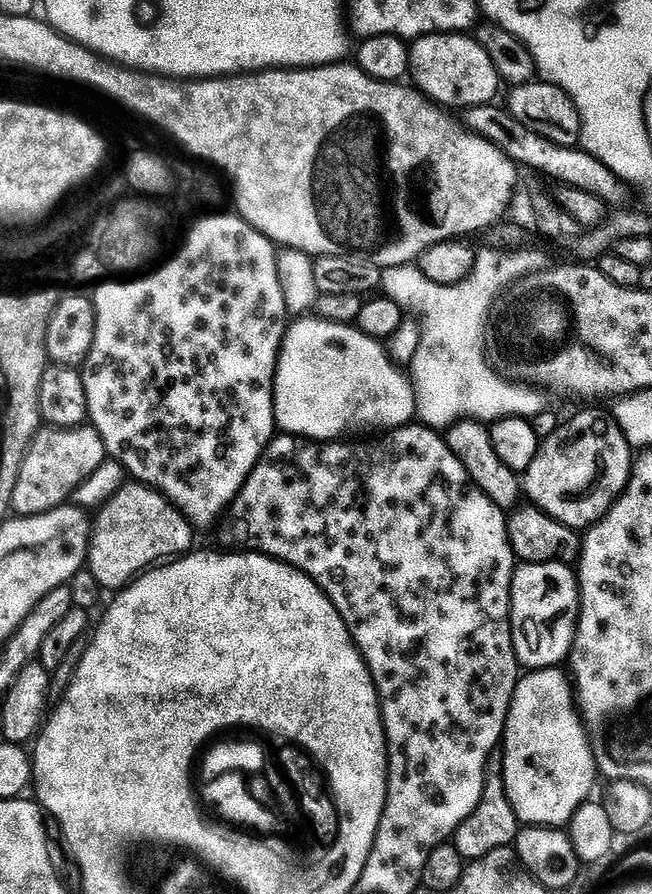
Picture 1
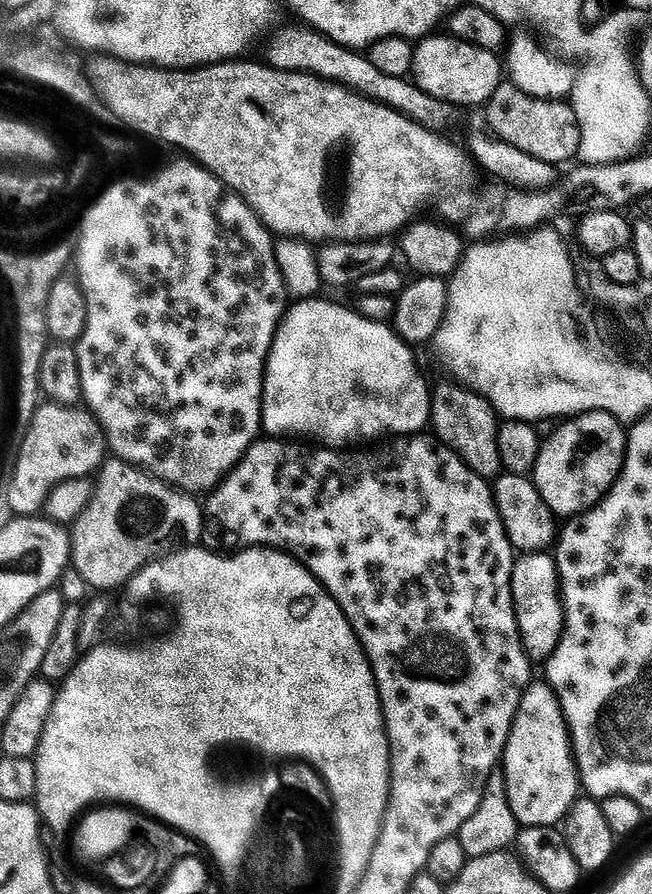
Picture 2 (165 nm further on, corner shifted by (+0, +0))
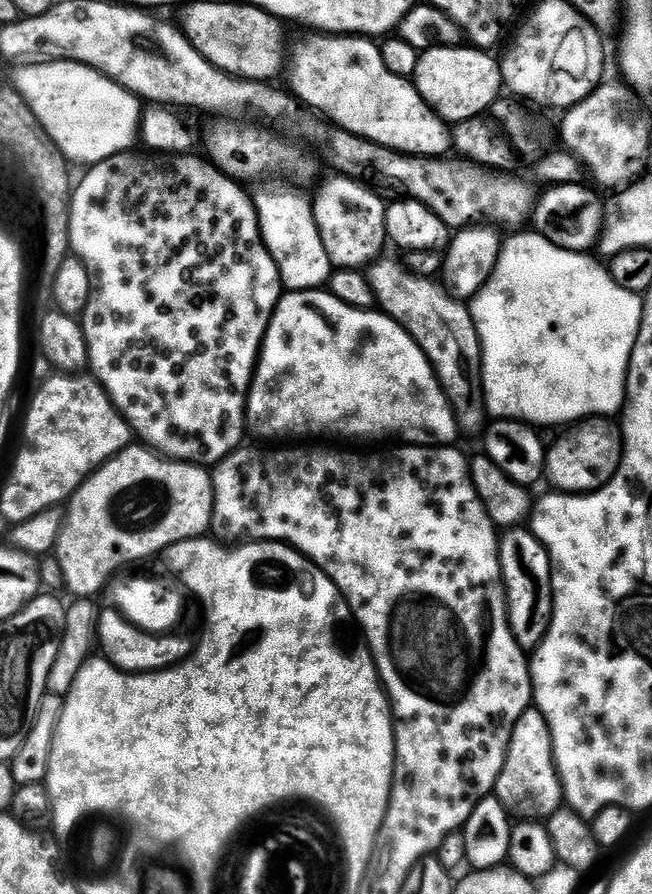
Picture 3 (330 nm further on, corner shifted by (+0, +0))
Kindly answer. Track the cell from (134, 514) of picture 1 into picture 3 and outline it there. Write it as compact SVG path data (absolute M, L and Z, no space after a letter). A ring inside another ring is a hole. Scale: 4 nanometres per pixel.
M129 446L116 453L112 459L108 460L100 468L97 468L88 479L80 483L79 488L72 493L66 504L66 511L63 513L63 524L60 528L59 539L55 543L54 555L56 561L62 566L64 583L67 591L76 598L92 598L95 592L100 592L104 588L104 583L115 574L119 568L124 568L127 564L132 564L135 560L144 560L147 556L152 556L155 552L163 553L170 546L174 546L183 540L194 540L203 537L212 527L212 472L207 467L198 464L186 464L179 460L169 460L155 452L147 446Z

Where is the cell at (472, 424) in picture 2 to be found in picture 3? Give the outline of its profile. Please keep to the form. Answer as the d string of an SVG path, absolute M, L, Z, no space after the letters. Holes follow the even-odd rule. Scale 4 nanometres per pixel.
M381 258L367 269L366 275L376 295L379 311L402 325L410 334L410 338L414 338L422 354L426 354L426 358L432 364L437 378L440 379L440 389L446 394L448 405L452 408L457 429L463 435L465 432L468 436L479 437L485 431L490 417L488 405L484 402L484 381L480 375L480 339L469 305L448 295L444 288L433 279L405 272L404 265L399 259Z

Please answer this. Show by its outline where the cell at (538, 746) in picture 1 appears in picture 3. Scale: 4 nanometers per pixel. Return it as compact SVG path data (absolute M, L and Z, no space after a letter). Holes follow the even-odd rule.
M538 710L526 711L518 718L494 795L509 814L520 820L544 822L562 807L564 787L560 785L560 773L556 770L552 731Z

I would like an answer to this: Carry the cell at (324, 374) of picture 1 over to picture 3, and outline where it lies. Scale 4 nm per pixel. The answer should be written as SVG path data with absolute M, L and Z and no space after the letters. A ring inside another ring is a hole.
M327 290L310 292L293 292L281 295L278 306L272 315L268 333L264 335L264 346L260 350L260 359L252 378L252 386L248 390L248 407L246 420L260 436L345 436L348 440L384 440L387 436L397 436L397 441L425 446L452 446L457 443L458 429L456 419L448 399L440 389L440 379L437 378L432 364L422 354L422 350L410 338L410 334L398 322L379 310L365 310L346 306L338 298L334 298Z

